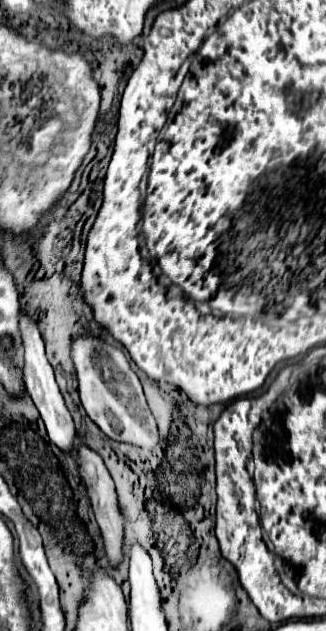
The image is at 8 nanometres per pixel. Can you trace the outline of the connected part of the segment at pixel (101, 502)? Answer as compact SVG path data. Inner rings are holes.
M81 446L79 448L79 472L81 472L81 478L83 482L87 484L87 490L89 490L89 498L91 498L91 504L93 504L93 512L95 512L95 518L97 518L97 524L101 528L101 536L103 536L103 544L105 544L105 552L107 552L107 558L109 558L109 564L111 568L119 568L121 560L123 560L123 534L125 534L125 520L123 520L123 514L119 510L119 504L117 504L117 492L115 492L115 484L113 484L113 478L109 474L109 470L105 468L101 456L93 450L89 450L87 446Z

